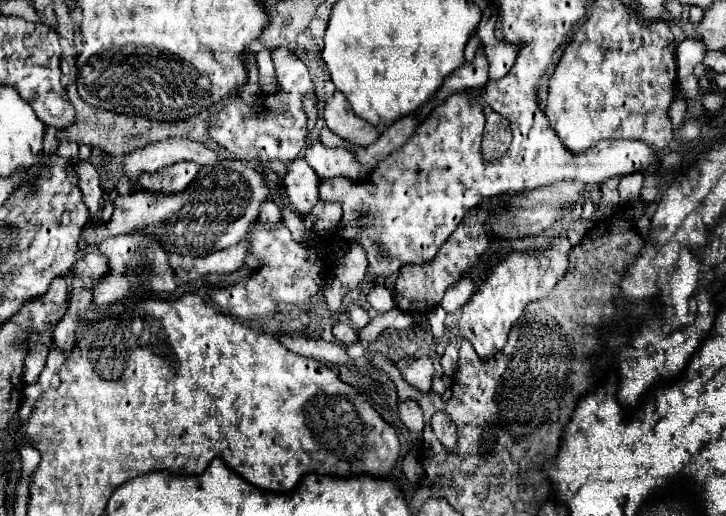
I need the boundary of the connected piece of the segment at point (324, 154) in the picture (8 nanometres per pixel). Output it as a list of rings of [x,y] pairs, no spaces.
[[[315,142],[307,148],[307,162],[321,180],[345,176],[357,182],[357,180],[369,180],[369,174],[371,174],[371,168],[359,164],[351,150],[329,148],[321,142]]]

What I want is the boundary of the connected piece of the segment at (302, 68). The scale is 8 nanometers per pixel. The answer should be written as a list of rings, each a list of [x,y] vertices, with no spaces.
[[[273,48],[271,58],[275,64],[275,72],[277,72],[275,94],[265,94],[249,106],[241,98],[235,98],[207,120],[209,122],[207,132],[211,140],[215,140],[221,148],[231,152],[237,160],[291,162],[297,158],[297,154],[305,146],[307,116],[303,110],[303,98],[311,98],[313,102],[319,102],[315,96],[315,86],[311,82],[309,70],[289,48]]]

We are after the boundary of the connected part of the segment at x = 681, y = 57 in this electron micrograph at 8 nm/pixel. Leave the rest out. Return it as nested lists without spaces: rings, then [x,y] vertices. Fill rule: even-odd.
[[[683,40],[677,48],[677,76],[685,78],[693,72],[695,64],[699,64],[705,56],[705,46],[699,40]]]

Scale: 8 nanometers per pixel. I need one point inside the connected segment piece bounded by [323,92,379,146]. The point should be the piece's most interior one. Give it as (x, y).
(341, 119)

